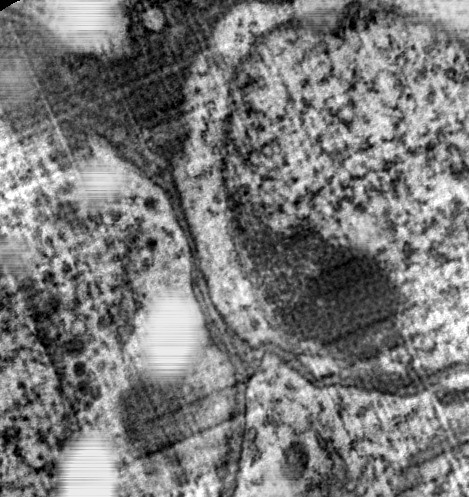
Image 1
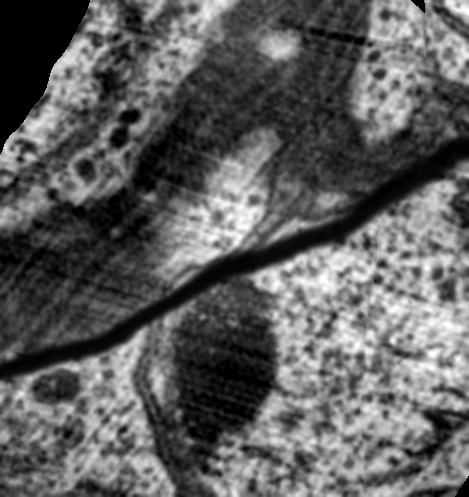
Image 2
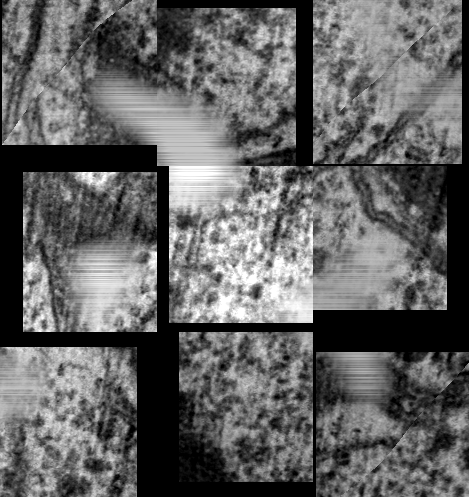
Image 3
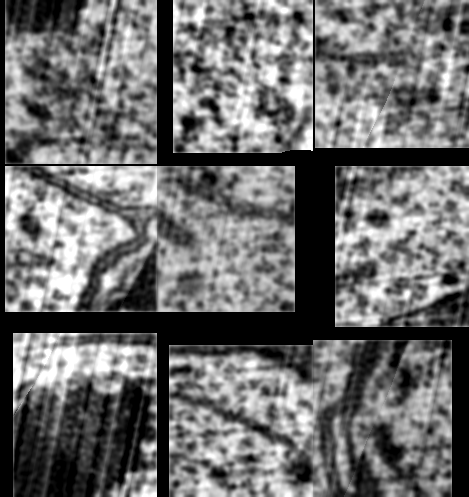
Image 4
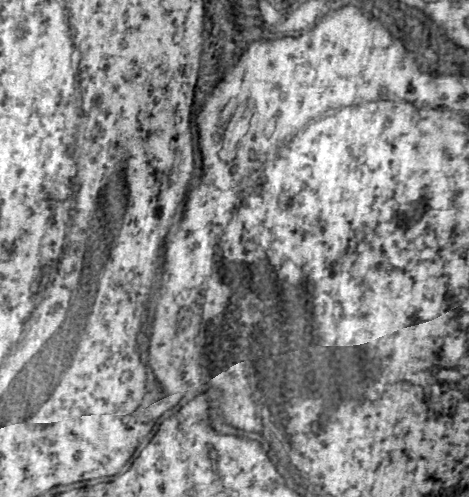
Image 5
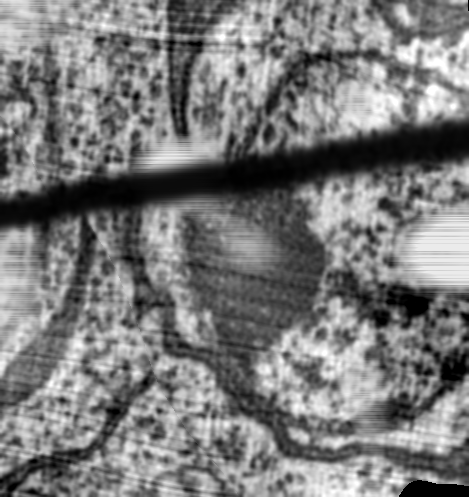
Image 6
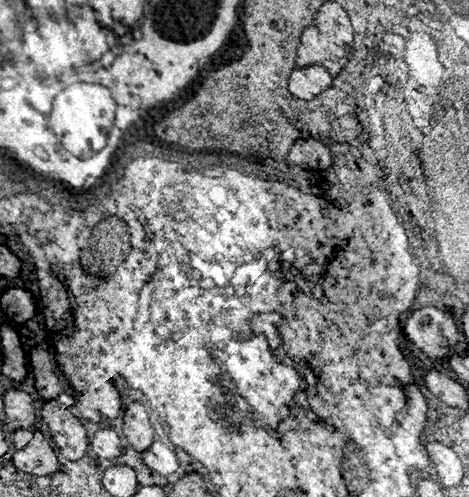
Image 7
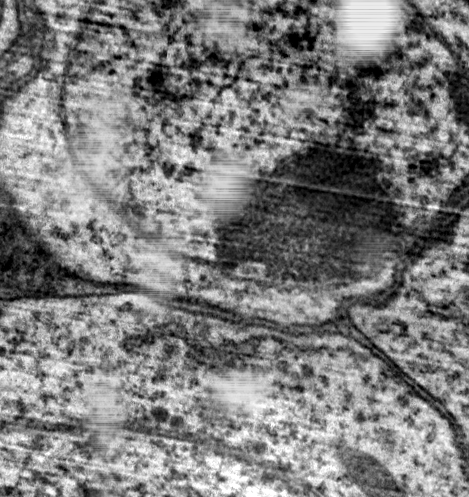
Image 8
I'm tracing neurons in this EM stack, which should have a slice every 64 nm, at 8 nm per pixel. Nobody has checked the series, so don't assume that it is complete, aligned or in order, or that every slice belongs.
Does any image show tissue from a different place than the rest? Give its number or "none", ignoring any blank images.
7

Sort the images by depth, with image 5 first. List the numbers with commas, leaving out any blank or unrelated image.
5, 6, 8, 4, 3, 1, 2

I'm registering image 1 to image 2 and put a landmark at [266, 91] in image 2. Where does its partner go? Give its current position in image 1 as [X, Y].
[61, 149]

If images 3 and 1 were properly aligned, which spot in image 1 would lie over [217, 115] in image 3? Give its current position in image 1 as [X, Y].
[464, 339]

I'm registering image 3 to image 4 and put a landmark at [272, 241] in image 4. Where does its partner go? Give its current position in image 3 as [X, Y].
[339, 1]

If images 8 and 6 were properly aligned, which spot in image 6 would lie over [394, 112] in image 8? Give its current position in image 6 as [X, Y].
[365, 338]

